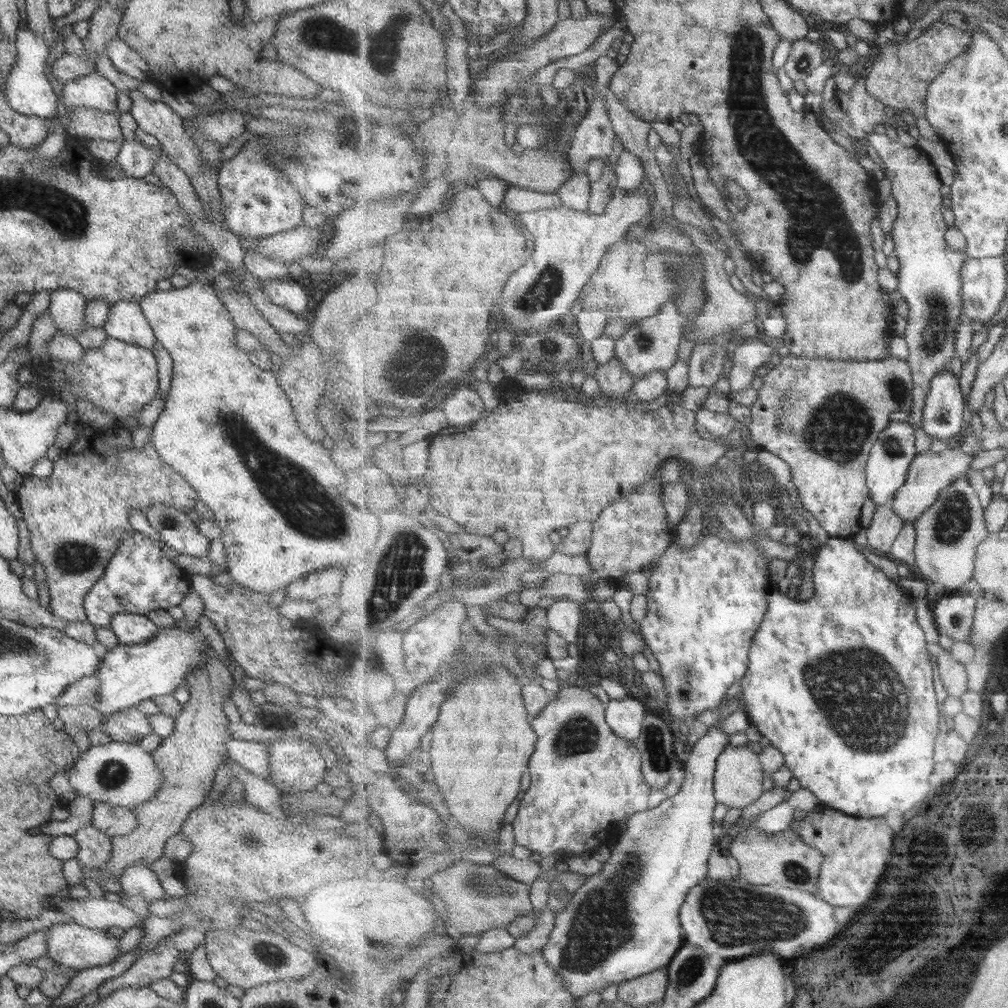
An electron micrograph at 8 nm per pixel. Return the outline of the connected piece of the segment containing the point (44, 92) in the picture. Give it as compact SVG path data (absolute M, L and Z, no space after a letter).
M27 26L17 28L14 42L16 49L16 59L9 70L9 76L5 78L5 102L13 112L23 114L23 116L38 116L39 118L52 117L56 96L48 80L42 76L43 63L49 56L48 46L44 40L37 36Z

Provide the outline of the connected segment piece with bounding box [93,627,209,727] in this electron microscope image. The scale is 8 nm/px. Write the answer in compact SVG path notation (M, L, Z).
M159 627L155 636L147 642L118 644L107 650L95 673L99 686L95 697L98 702L93 708L100 712L100 727L107 722L109 716L136 706L145 698L171 694L181 683L186 682L192 670L200 668L202 662L206 662L208 647L205 637L198 630Z

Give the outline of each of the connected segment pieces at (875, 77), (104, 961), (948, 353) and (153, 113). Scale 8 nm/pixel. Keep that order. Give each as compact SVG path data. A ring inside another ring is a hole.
M938 20L916 39L903 40L895 44L897 64L885 64L885 48L883 48L865 79L867 91L877 98L877 101L884 102L890 112L901 114L904 110L909 110L916 118L927 119L929 85L933 85L933 81L944 72L946 64L952 58L968 52L972 44L965 44L967 38L969 36L963 30L953 24Z
M73 922L62 923L47 929L46 955L63 968L78 972L90 967L109 965L113 961L112 958L118 956L116 950L118 950L119 942L117 937L111 936L107 931L92 930Z
M876 130L865 138L865 140L876 150L879 158L885 165L884 176L892 182L892 196L898 206L898 219L895 222L892 238L900 263L897 271L899 281L898 292L904 297L908 305L908 323L904 337L910 348L909 358L906 360L912 368L914 380L914 403L908 414L908 423L917 429L923 428L924 408L926 398L933 379L944 368L949 368L949 362L956 354L956 340L958 339L958 328L962 322L964 309L962 295L962 270L966 263L968 254L965 249L961 251L951 250L945 242L945 234L949 230L945 218L943 218L943 194L941 186L943 181L937 167L931 163L931 158L916 145L907 147L900 141L893 140L890 136Z
M137 90L129 91L129 98L131 99L131 107L128 112L135 120L136 127L158 140L166 157L188 176L189 182L194 188L194 194L201 200L203 207L207 206L207 208L213 208L213 210L221 209L220 192L218 191L218 170L220 166L210 167L205 161L202 161L198 153L198 146L189 138L182 127L182 119L163 102L151 101Z

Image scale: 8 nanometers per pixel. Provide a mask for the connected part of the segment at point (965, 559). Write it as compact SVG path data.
M967 476L956 478L953 485L941 490L935 506L927 509L914 522L916 566L924 580L937 583L942 589L957 590L974 578L978 548L990 533L985 509L980 494L971 486Z

